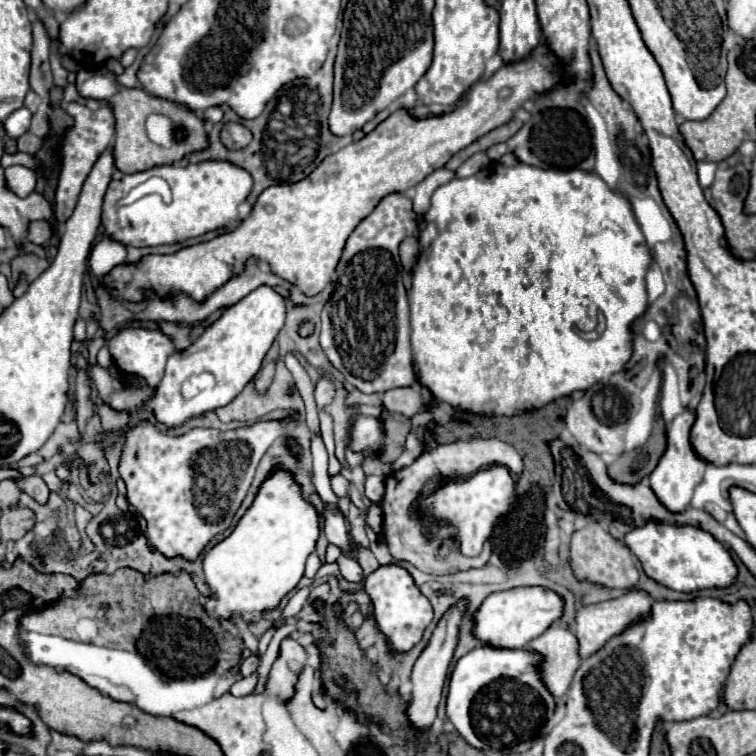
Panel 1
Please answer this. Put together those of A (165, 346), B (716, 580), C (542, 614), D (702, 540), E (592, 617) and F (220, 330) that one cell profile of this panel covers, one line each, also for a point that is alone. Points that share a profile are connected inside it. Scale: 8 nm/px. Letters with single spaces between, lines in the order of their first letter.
A
B D
C
E
F

